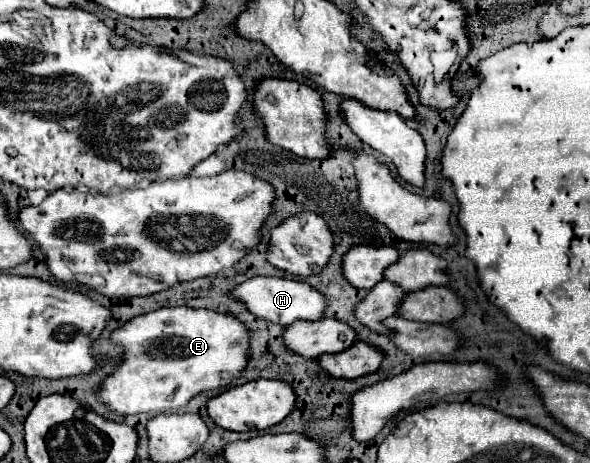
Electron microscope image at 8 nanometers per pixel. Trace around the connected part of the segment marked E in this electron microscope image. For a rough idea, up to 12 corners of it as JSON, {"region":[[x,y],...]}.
{"region":[[158,308],[110,334],[118,416],[176,412],[246,366],[246,328]]}

